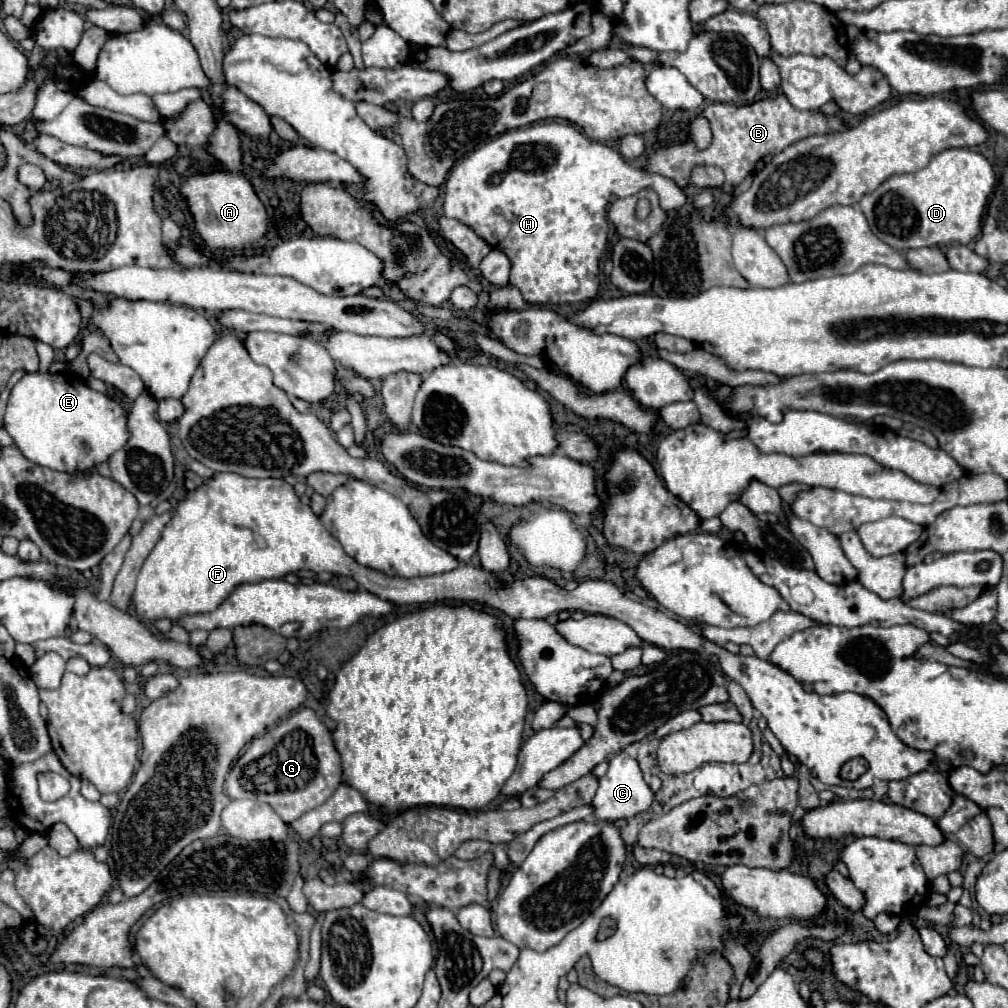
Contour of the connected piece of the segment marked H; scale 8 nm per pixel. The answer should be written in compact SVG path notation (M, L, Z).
M538 122L538 124L532 124L532 126L526 126L526 128L516 128L516 130L508 130L496 138L492 138L488 144L484 144L482 148L478 148L476 152L472 152L468 158L464 158L458 166L454 166L446 178L446 186L444 186L444 216L448 218L454 218L454 220L460 220L462 224L466 224L468 228L472 228L480 238L484 238L490 246L498 246L498 250L502 250L510 264L512 264L512 270L510 270L510 284L520 288L524 300L528 304L566 304L566 302L588 302L588 300L594 300L594 296L598 294L598 286L600 286L600 256L604 254L606 250L606 242L608 242L608 220L606 220L606 206L608 206L608 200L610 196L632 196L632 194L638 194L640 190L644 188L654 188L654 192L658 194L660 198L660 206L664 210L678 210L680 206L684 206L686 202L686 196L682 194L682 190L676 186L674 180L666 178L666 176L660 176L660 174L654 174L654 172L648 172L648 170L640 170L640 168L634 168L630 166L616 150L612 150L610 146L602 144L602 142L596 142L596 140L590 140L588 136L584 136L576 126L572 124L566 124L566 122Z

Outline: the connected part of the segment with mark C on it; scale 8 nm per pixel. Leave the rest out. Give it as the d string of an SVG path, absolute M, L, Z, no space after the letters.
M622 750L618 754L614 754L614 758L610 760L610 768L608 768L606 776L600 778L600 786L596 790L596 796L592 798L592 808L594 808L594 816L598 820L614 822L620 818L632 818L632 816L648 810L652 800L654 800L654 794L648 788L648 784L644 782L638 762Z

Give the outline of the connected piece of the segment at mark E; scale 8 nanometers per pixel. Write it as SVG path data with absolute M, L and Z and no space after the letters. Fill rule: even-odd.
M34 372L12 388L4 430L30 462L70 474L94 470L122 448L130 438L126 420L126 410L114 398L92 390L80 376Z

